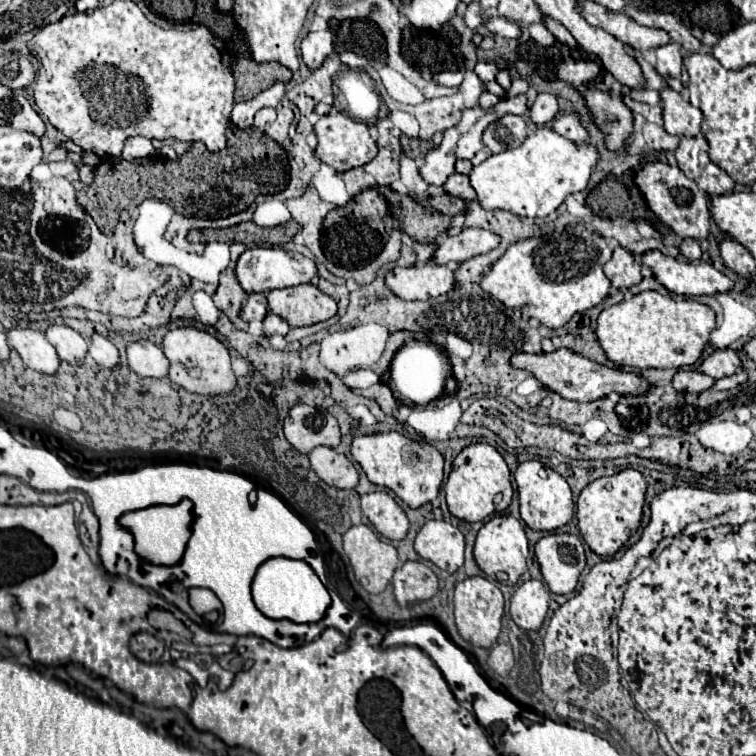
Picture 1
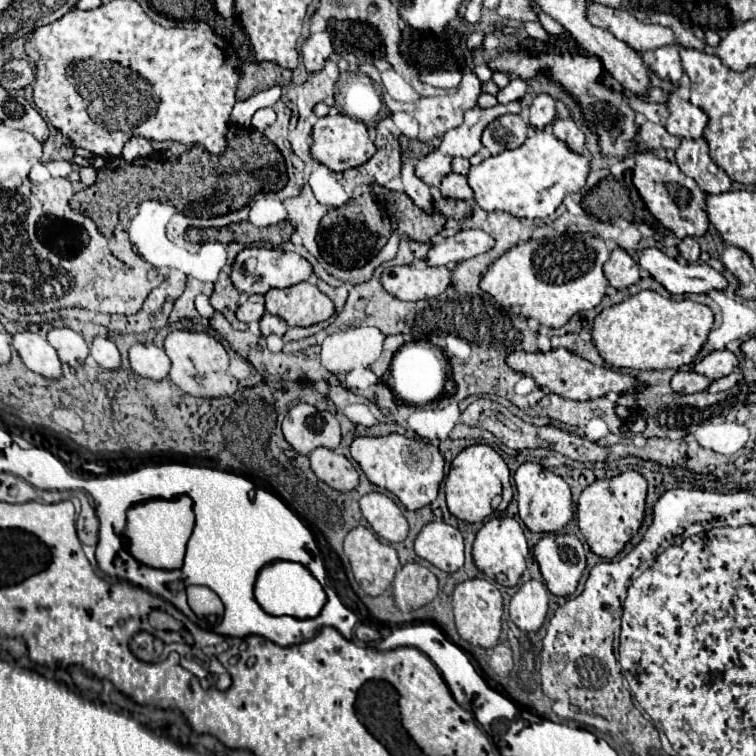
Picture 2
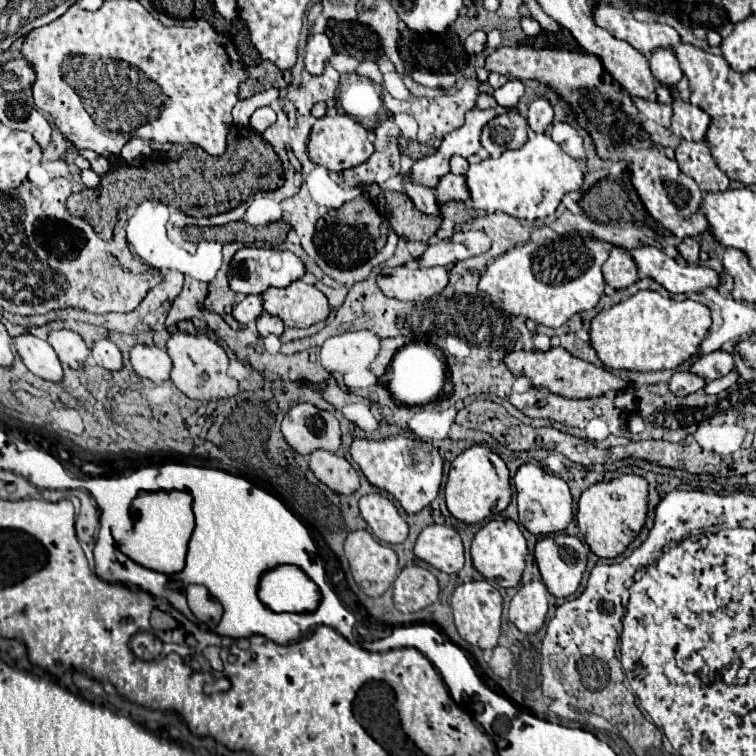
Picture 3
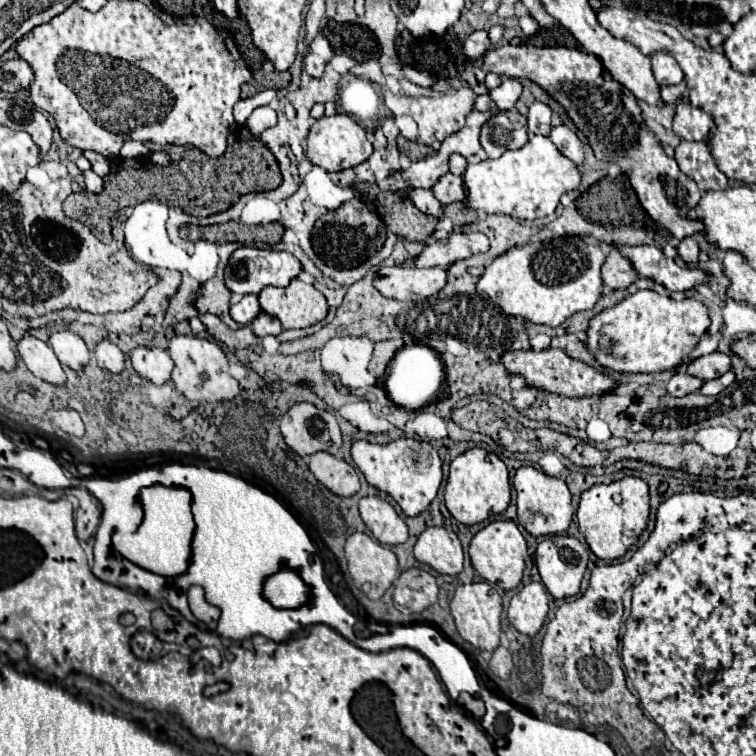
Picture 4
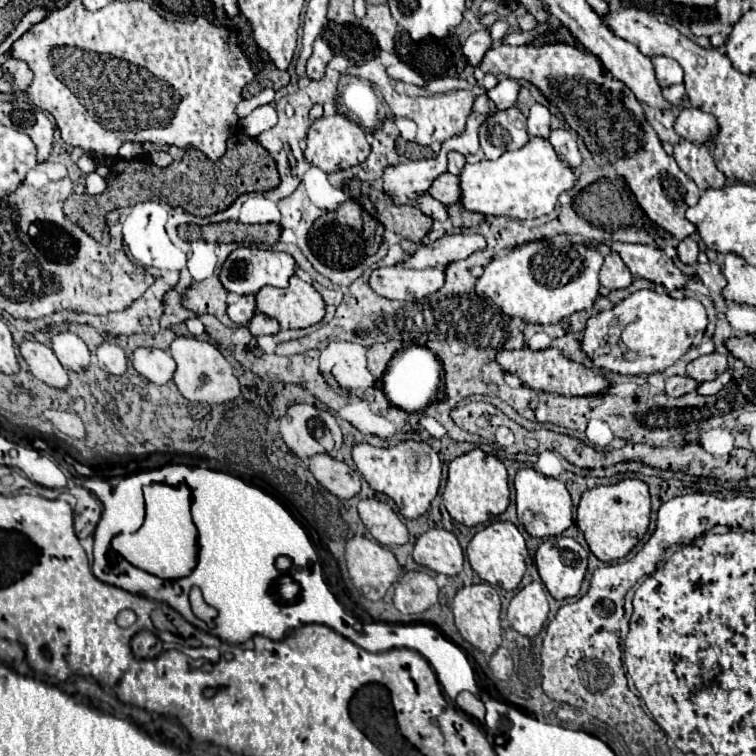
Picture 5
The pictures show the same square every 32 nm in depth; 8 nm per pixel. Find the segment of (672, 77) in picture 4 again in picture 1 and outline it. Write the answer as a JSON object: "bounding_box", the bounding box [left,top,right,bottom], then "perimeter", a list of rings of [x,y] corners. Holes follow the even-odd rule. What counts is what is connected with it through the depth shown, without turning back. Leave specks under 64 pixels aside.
{"bounding_box":[656,42,682,78],"perimeter":[[[676,42],[664,44],[660,48],[656,48],[656,72],[660,76],[674,76],[680,78],[680,70],[682,70],[682,46]]]}

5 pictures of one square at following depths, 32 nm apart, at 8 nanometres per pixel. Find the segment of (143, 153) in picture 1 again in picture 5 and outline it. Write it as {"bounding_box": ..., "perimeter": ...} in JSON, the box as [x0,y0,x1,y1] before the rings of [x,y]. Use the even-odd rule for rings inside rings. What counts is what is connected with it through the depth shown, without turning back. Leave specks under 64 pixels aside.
{"bounding_box":[120,142,146,160],"perimeter":[[[124,142],[122,148],[120,148],[120,158],[126,158],[126,160],[132,160],[132,158],[138,158],[138,156],[144,156],[146,150],[140,142]]]}

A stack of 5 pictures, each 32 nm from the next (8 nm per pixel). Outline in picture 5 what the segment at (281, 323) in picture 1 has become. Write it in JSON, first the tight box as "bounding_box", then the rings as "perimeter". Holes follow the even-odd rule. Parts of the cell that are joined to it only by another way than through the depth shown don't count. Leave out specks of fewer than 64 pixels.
{"bounding_box":[250,314,280,336],"perimeter":[[[256,314],[256,316],[250,320],[250,332],[252,332],[254,336],[278,334],[278,332],[280,332],[280,324],[276,324],[276,320],[272,320],[270,316]]]}

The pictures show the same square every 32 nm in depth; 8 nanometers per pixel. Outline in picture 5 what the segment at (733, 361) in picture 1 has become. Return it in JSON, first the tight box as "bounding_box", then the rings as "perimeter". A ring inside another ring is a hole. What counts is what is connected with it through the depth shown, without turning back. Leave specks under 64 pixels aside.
{"bounding_box":[686,352,728,382],"perimeter":[[[712,352],[708,356],[700,356],[692,362],[688,362],[686,366],[686,374],[698,382],[706,382],[706,380],[714,380],[718,376],[718,372],[726,372],[728,370],[728,358]]]}

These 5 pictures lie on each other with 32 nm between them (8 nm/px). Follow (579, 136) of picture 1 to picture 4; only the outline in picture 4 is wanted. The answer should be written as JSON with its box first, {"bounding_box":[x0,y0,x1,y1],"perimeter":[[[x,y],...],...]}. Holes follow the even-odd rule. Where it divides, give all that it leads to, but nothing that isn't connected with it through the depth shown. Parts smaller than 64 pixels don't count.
{"bounding_box":[550,124,584,164],"perimeter":[[[564,124],[554,126],[552,132],[550,132],[550,140],[552,140],[552,142],[558,146],[558,150],[560,150],[564,156],[568,156],[572,162],[576,162],[576,164],[582,164],[582,162],[584,162],[582,142],[580,142],[578,134],[576,134],[572,128],[568,128],[568,126],[564,126]]]}

